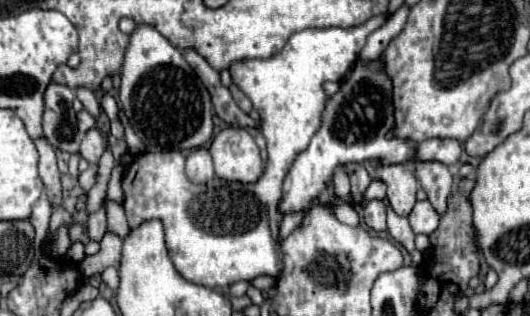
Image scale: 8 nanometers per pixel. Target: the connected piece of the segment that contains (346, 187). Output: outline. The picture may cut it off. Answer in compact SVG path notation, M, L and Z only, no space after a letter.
M338 169L338 173L334 173L332 177L332 183L334 183L334 189L336 193L348 201L348 193L350 193L350 181L348 181L348 173L342 173L342 169Z

